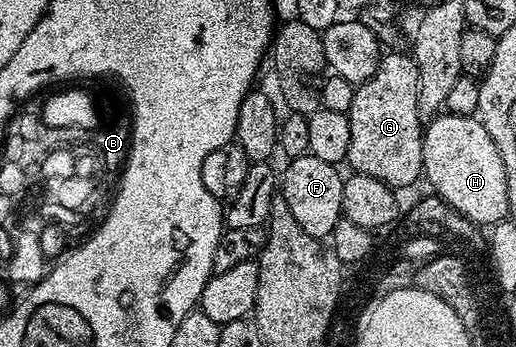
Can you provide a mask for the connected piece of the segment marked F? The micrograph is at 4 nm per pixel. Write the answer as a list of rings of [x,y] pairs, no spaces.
[[[312,154],[301,155],[289,160],[285,164],[286,172],[283,170],[280,175],[280,194],[284,201],[288,201],[288,209],[292,209],[292,217],[300,224],[300,229],[308,233],[313,239],[325,240],[333,236],[336,225],[342,218],[342,198],[344,197],[344,175],[338,172],[339,168],[328,161],[320,161],[320,157]]]

